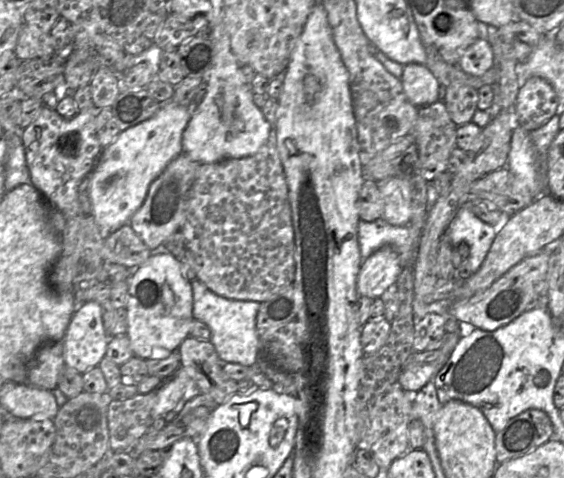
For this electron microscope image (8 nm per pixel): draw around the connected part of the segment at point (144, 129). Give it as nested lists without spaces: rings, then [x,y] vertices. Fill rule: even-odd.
[[[170,100],[162,104],[152,118],[120,132],[114,142],[102,150],[92,170],[89,198],[93,218],[103,239],[128,224],[132,215],[143,204],[151,183],[165,170],[173,159],[183,153],[182,135],[190,120],[191,108]]]

